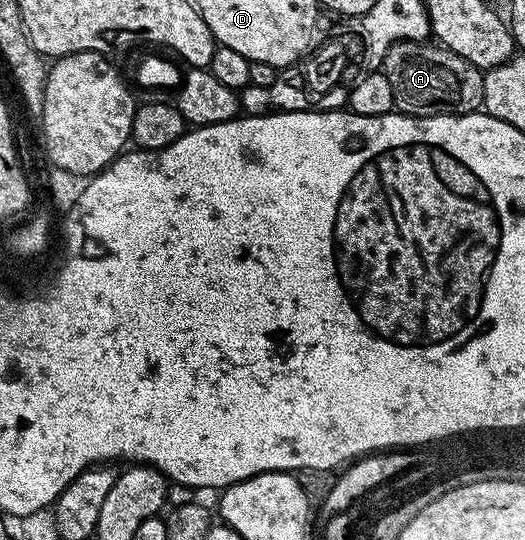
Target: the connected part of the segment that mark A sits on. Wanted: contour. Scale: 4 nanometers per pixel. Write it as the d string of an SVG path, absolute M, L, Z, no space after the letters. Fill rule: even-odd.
M430 41L394 43L386 50L380 71L388 77L388 85L392 85L394 111L400 115L410 115L414 119L467 115L479 110L484 101L484 73L481 69L447 47Z

